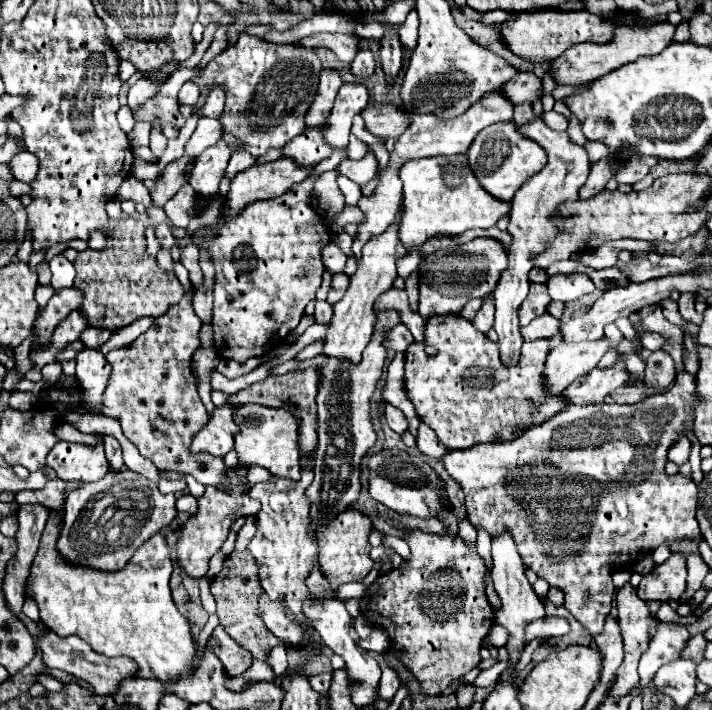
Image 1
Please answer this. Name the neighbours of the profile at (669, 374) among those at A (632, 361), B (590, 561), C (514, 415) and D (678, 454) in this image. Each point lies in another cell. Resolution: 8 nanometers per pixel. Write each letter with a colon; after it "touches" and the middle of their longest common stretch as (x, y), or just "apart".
A: touches (644, 370)
B: touches (669, 386)
C: apart
D: apart

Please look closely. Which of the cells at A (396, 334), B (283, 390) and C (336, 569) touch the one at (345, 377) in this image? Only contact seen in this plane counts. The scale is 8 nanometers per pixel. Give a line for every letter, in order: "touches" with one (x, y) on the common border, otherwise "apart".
A: touches (385, 339)
B: touches (314, 399)
C: touches (331, 520)

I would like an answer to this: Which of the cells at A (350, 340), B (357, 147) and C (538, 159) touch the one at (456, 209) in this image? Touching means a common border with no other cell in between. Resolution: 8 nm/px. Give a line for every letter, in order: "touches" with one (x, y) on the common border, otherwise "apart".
A: touches (404, 244)
B: apart
C: touches (481, 184)

